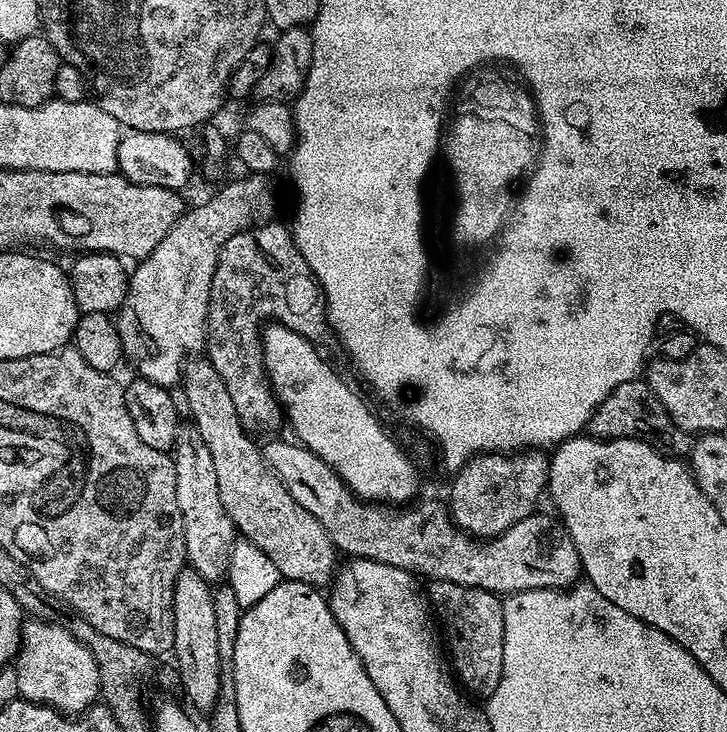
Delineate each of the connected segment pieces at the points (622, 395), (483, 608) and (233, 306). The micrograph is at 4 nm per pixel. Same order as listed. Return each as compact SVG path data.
M637 378L622 382L608 397L592 411L587 431L598 440L647 440L663 456L688 458L692 454L693 433L682 430L674 418L658 402L650 390L647 379Z
M438 580L427 586L426 596L446 637L446 652L457 681L473 697L487 698L494 694L498 682L502 682L504 661L504 606L501 597L485 588L467 588L449 580Z
M261 222L255 228L247 228L238 234L234 234L220 247L220 257L216 263L214 270L214 278L212 279L212 289L210 290L210 306L208 307L208 335L206 337L206 358L214 366L214 370L218 370L218 374L222 374L222 382L226 382L226 390L230 390L230 398L234 402L236 412L240 419L244 421L245 428L260 432L268 432L271 428L276 428L282 424L282 405L276 398L275 392L272 391L272 385L268 383L268 371L264 368L264 351L260 345L262 329L269 322L273 324L281 324L290 330L294 330L298 334L307 336L309 340L319 341L319 336L323 334L324 328L326 332L326 305L322 299L322 289L316 283L316 275L310 270L310 266L306 262L306 258L302 258L302 254L296 245L296 239L292 237L291 231L287 227L284 228L277 222Z

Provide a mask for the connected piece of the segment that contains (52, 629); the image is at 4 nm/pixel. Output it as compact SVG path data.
M25 619L14 667L18 674L19 699L44 704L65 714L87 712L101 699L98 662L94 662L94 654L60 624Z

